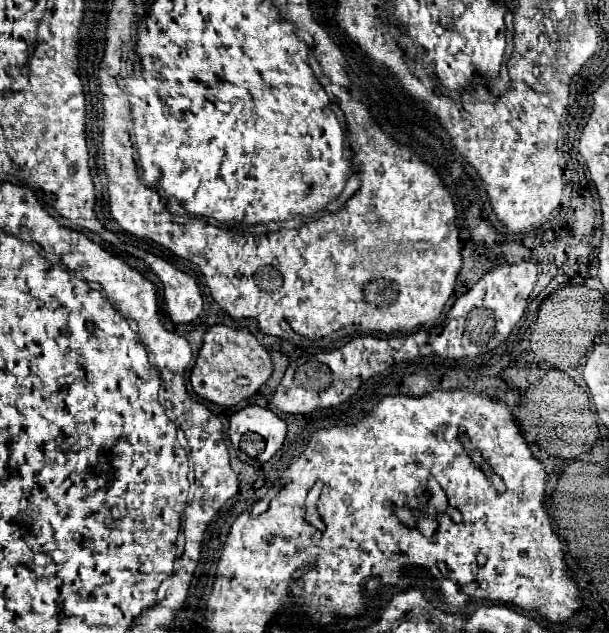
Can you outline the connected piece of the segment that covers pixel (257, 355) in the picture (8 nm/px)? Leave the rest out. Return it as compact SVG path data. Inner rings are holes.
M212 325L204 335L204 345L190 373L190 383L194 393L198 393L200 397L216 405L234 407L242 399L252 397L270 379L270 375L272 357L268 349L248 331L248 327Z

